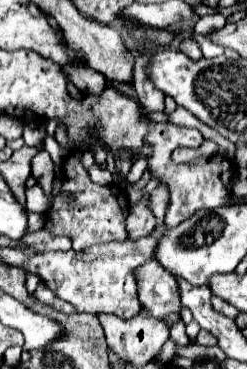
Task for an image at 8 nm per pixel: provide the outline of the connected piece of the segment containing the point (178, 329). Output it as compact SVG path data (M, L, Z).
M183 321L171 327L170 337L180 346L185 347L189 345L189 338L186 334L186 326Z

